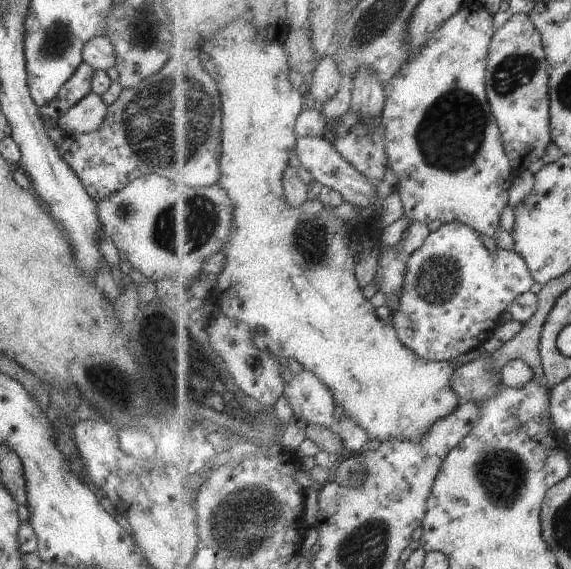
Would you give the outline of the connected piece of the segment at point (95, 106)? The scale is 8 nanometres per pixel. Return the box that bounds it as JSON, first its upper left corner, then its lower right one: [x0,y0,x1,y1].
[57,91,106,134]

